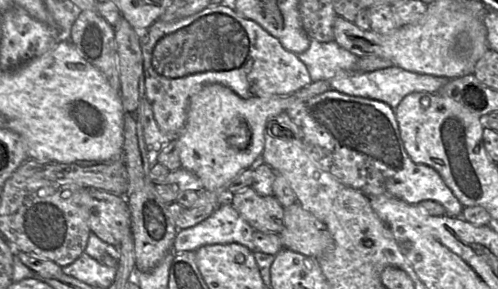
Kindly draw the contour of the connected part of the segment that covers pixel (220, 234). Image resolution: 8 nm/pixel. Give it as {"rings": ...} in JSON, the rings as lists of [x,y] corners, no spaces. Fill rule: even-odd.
{"rings":[[[224,199],[205,220],[179,230],[173,250],[179,253],[196,251],[204,245],[238,243],[255,252],[254,232],[255,230],[232,207],[228,199]]]}

